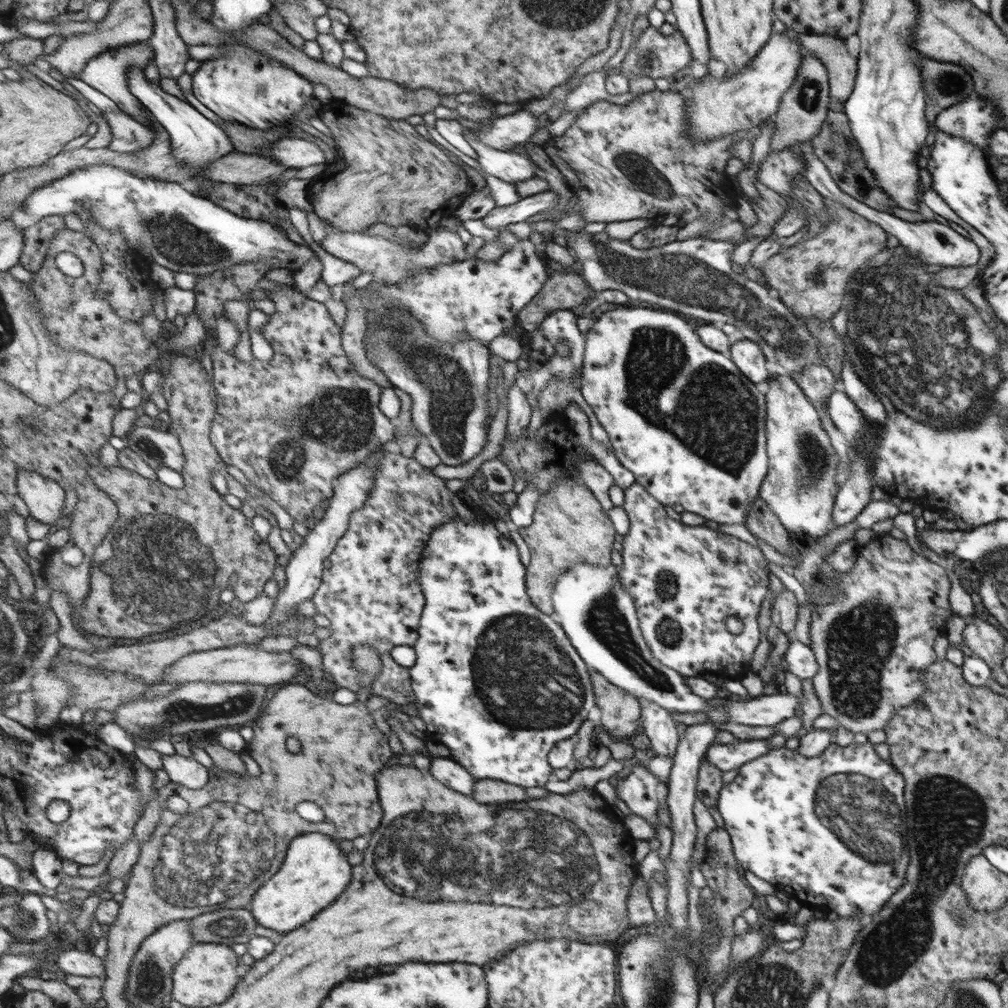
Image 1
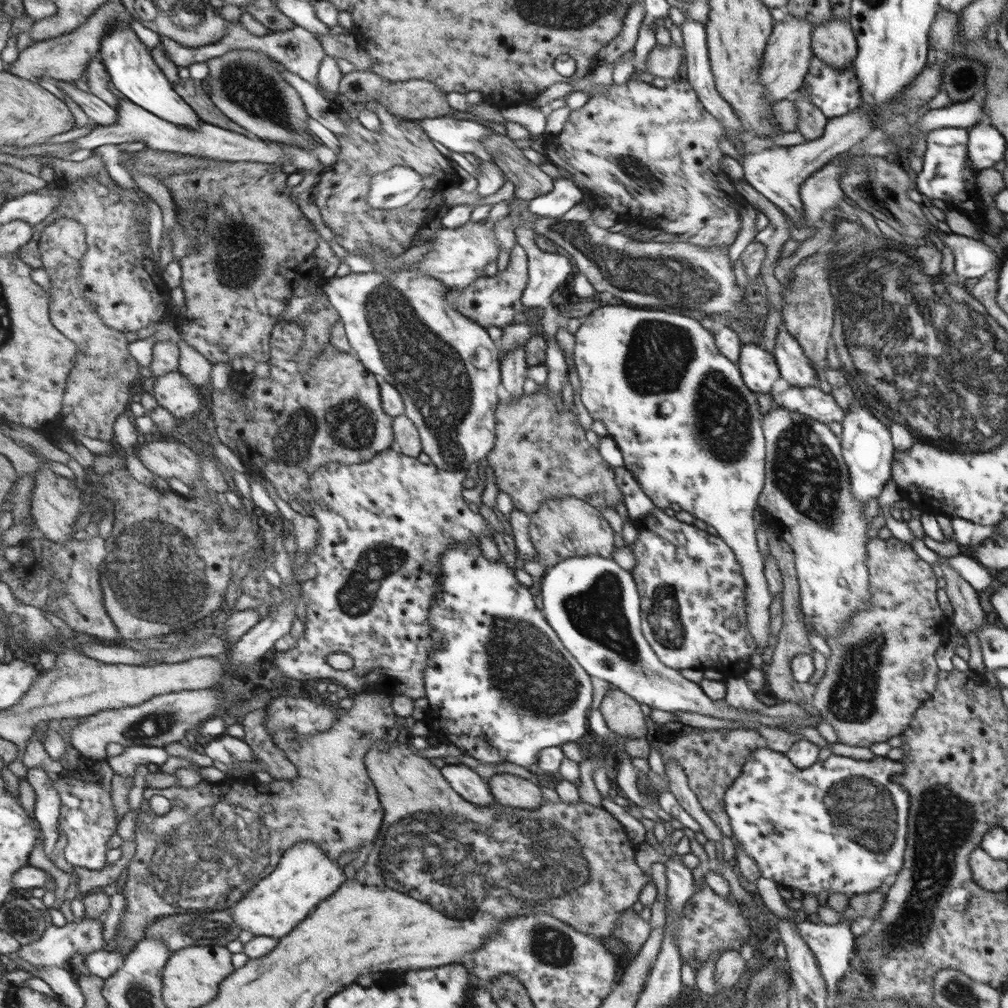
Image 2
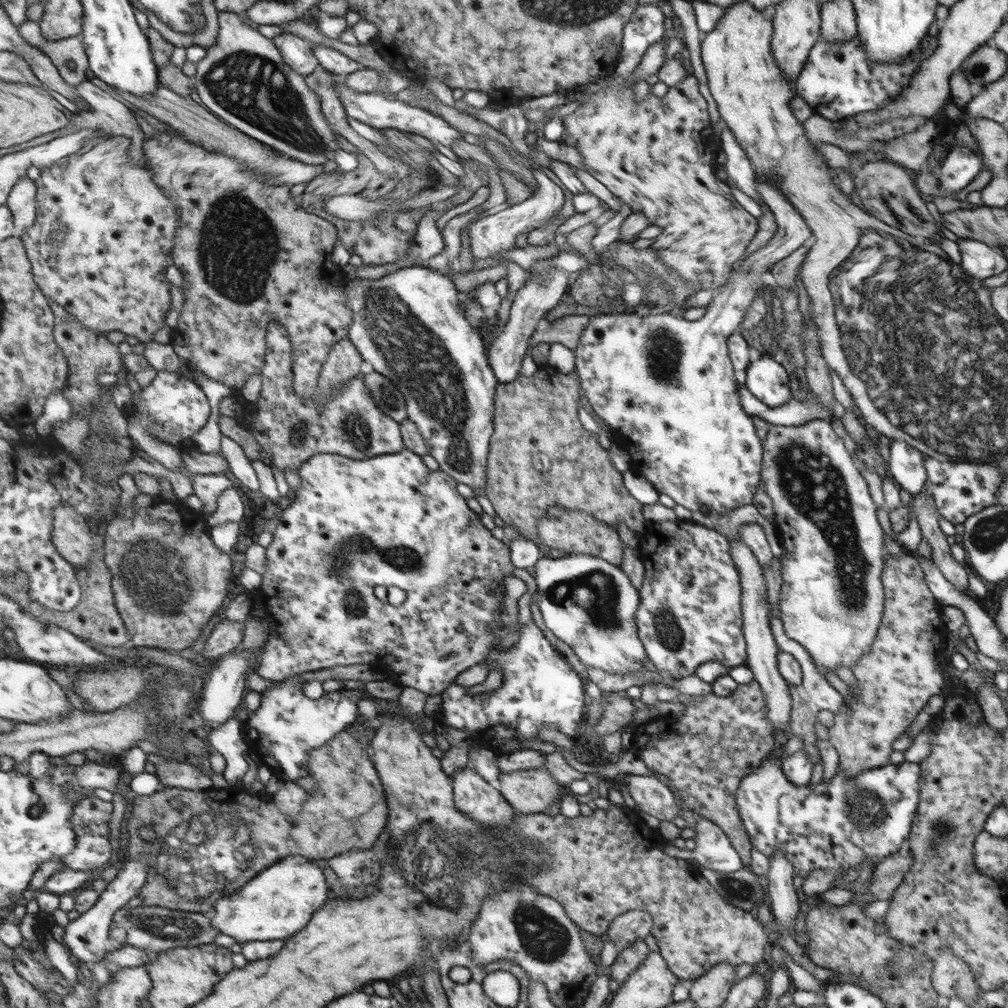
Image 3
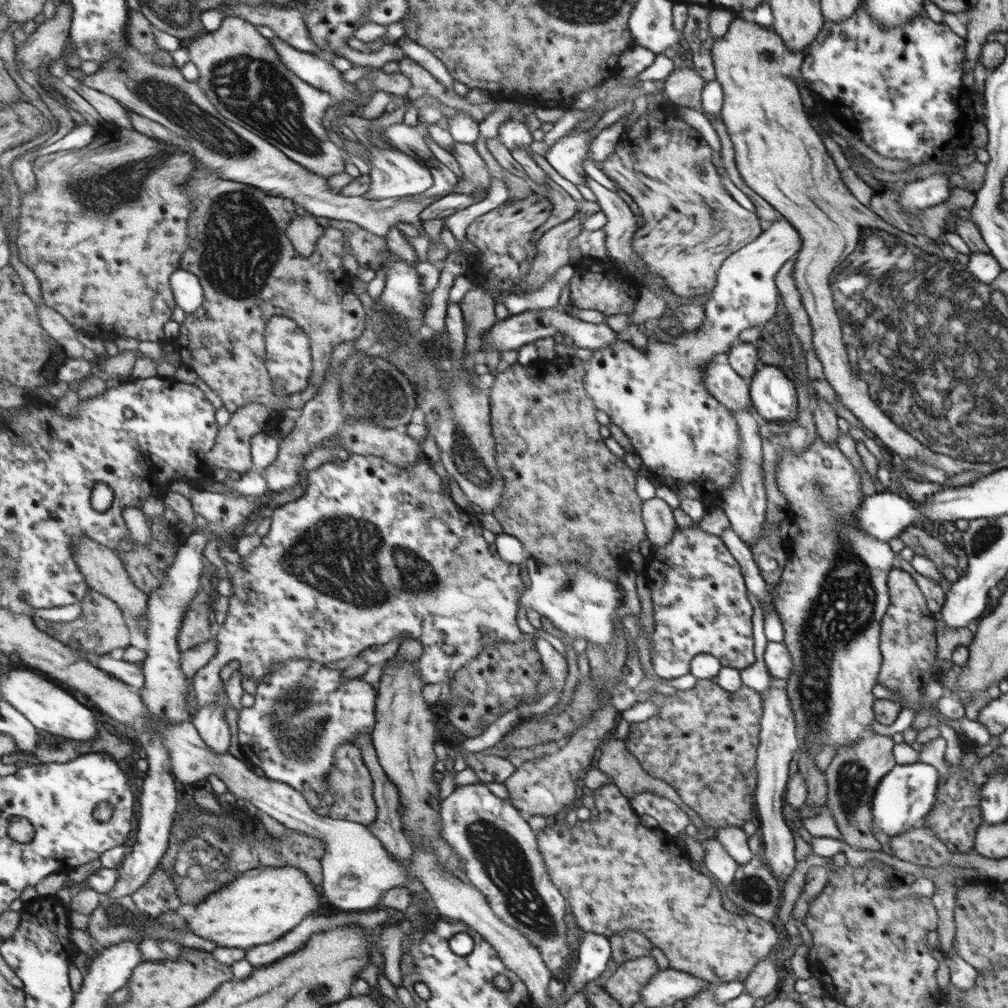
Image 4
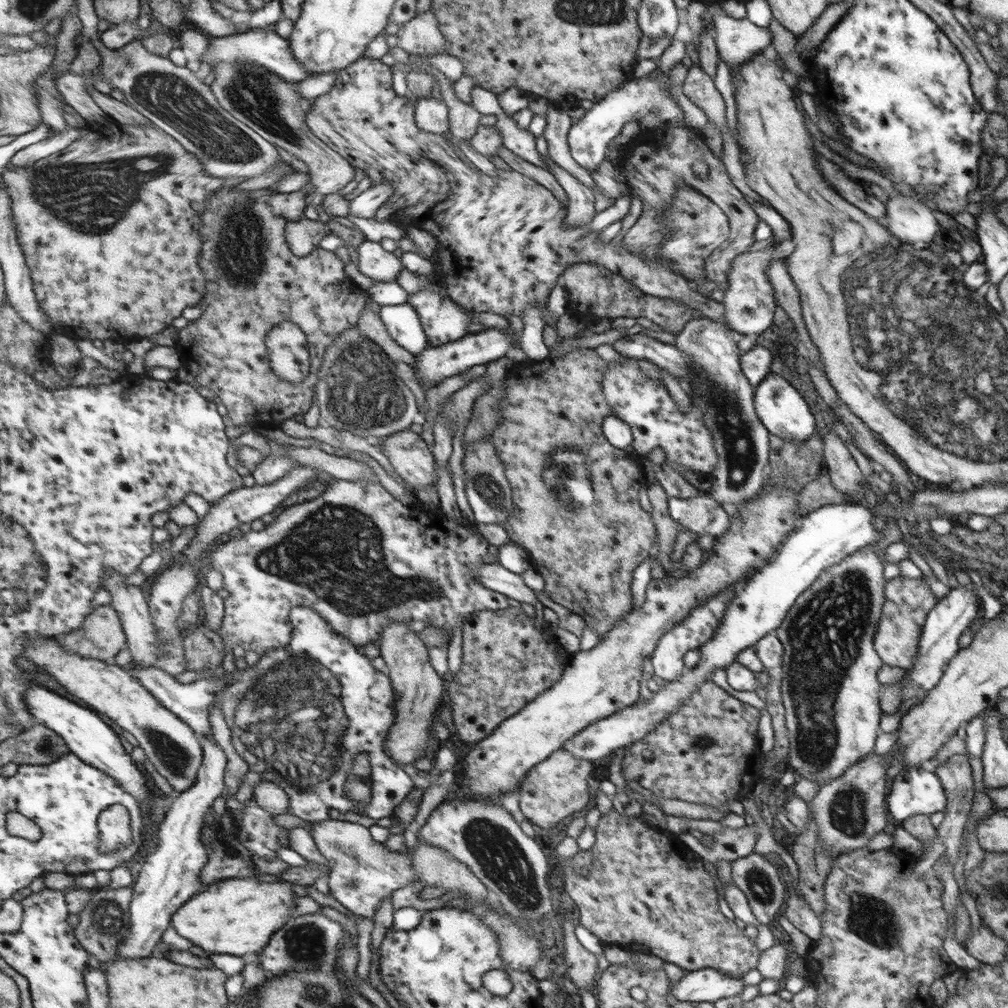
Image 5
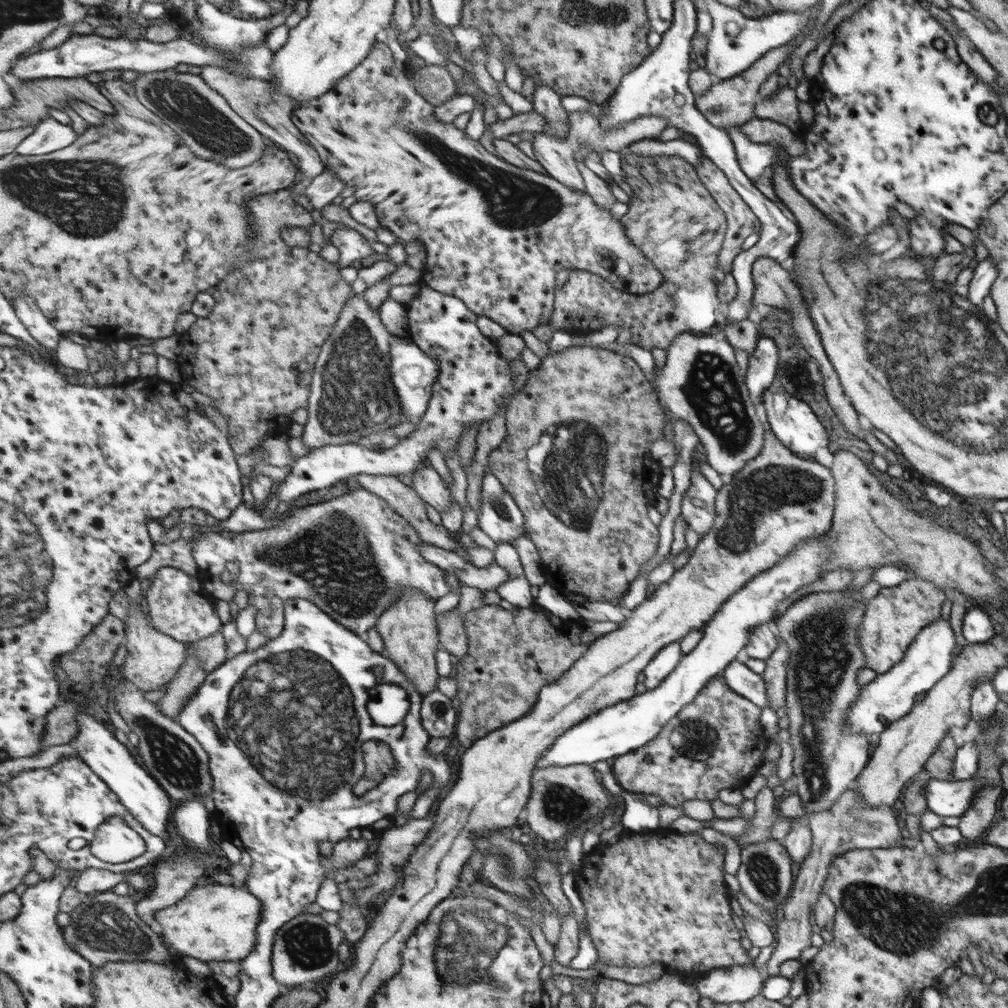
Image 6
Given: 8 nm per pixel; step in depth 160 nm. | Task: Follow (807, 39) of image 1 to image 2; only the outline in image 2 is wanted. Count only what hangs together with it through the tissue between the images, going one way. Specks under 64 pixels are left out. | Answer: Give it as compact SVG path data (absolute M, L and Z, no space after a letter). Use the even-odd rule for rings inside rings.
M833 18L814 27L813 54L833 68L851 68L857 55L857 40L849 20Z

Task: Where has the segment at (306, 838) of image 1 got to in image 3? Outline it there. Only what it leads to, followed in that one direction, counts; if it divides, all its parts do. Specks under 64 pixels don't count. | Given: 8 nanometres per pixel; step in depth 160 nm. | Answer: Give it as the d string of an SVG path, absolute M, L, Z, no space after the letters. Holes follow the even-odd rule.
M302 855L286 857L263 870L254 882L246 886L246 890L242 890L242 894L217 901L214 926L224 934L237 938L240 944L252 940L290 938L302 932L310 924L312 916L329 903L328 892L328 876L317 863Z

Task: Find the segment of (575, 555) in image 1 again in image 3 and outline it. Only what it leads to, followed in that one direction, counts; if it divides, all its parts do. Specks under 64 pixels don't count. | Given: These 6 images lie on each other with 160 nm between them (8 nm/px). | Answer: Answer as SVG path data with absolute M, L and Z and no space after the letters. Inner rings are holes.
M554 507L548 510L548 516L538 524L538 527L541 542L544 542L550 549L556 548L569 555L585 554L600 557L616 566L620 566L622 562L622 542L616 534L616 529L582 511Z

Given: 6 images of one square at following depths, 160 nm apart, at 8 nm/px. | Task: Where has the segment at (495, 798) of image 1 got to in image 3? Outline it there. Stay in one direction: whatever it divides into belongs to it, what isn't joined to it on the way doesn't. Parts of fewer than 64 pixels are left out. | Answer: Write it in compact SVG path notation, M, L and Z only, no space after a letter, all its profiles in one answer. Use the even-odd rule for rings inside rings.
M545 767L500 774L499 780L501 793L520 814L547 812L560 790L566 790Z

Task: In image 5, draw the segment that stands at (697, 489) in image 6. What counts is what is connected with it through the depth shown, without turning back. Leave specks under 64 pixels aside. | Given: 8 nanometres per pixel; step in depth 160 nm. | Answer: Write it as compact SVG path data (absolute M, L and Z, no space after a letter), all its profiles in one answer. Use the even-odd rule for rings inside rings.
M700 492L687 500L668 497L667 503L671 519L698 536L706 533L720 538L730 528L731 517L709 493Z

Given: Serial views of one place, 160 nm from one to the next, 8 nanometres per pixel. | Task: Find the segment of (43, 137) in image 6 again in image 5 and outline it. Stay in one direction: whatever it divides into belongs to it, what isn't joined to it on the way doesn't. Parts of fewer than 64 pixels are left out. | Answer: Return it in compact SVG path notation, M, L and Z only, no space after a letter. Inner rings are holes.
M71 127L69 132L55 134L44 141L40 141L28 146L28 148L24 148L24 150L18 152L14 156L12 165L14 168L32 167L40 162L40 160L49 158L55 153L67 150L74 144L74 142L78 142L80 138L82 138L82 136L80 136L80 127Z

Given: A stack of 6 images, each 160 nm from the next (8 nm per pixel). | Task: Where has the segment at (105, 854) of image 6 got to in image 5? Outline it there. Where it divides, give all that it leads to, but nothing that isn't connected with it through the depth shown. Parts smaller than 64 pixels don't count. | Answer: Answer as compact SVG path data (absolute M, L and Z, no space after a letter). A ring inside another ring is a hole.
M112 805L101 814L103 853L125 851L133 845L134 835L130 809L124 805Z

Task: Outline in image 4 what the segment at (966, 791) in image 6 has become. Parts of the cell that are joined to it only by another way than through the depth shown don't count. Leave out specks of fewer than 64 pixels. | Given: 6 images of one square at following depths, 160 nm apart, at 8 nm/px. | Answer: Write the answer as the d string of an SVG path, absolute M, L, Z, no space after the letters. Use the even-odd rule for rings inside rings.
M929 763L900 765L886 776L880 784L872 800L873 829L876 833L884 833L890 837L908 832L921 824L937 803L939 772Z

